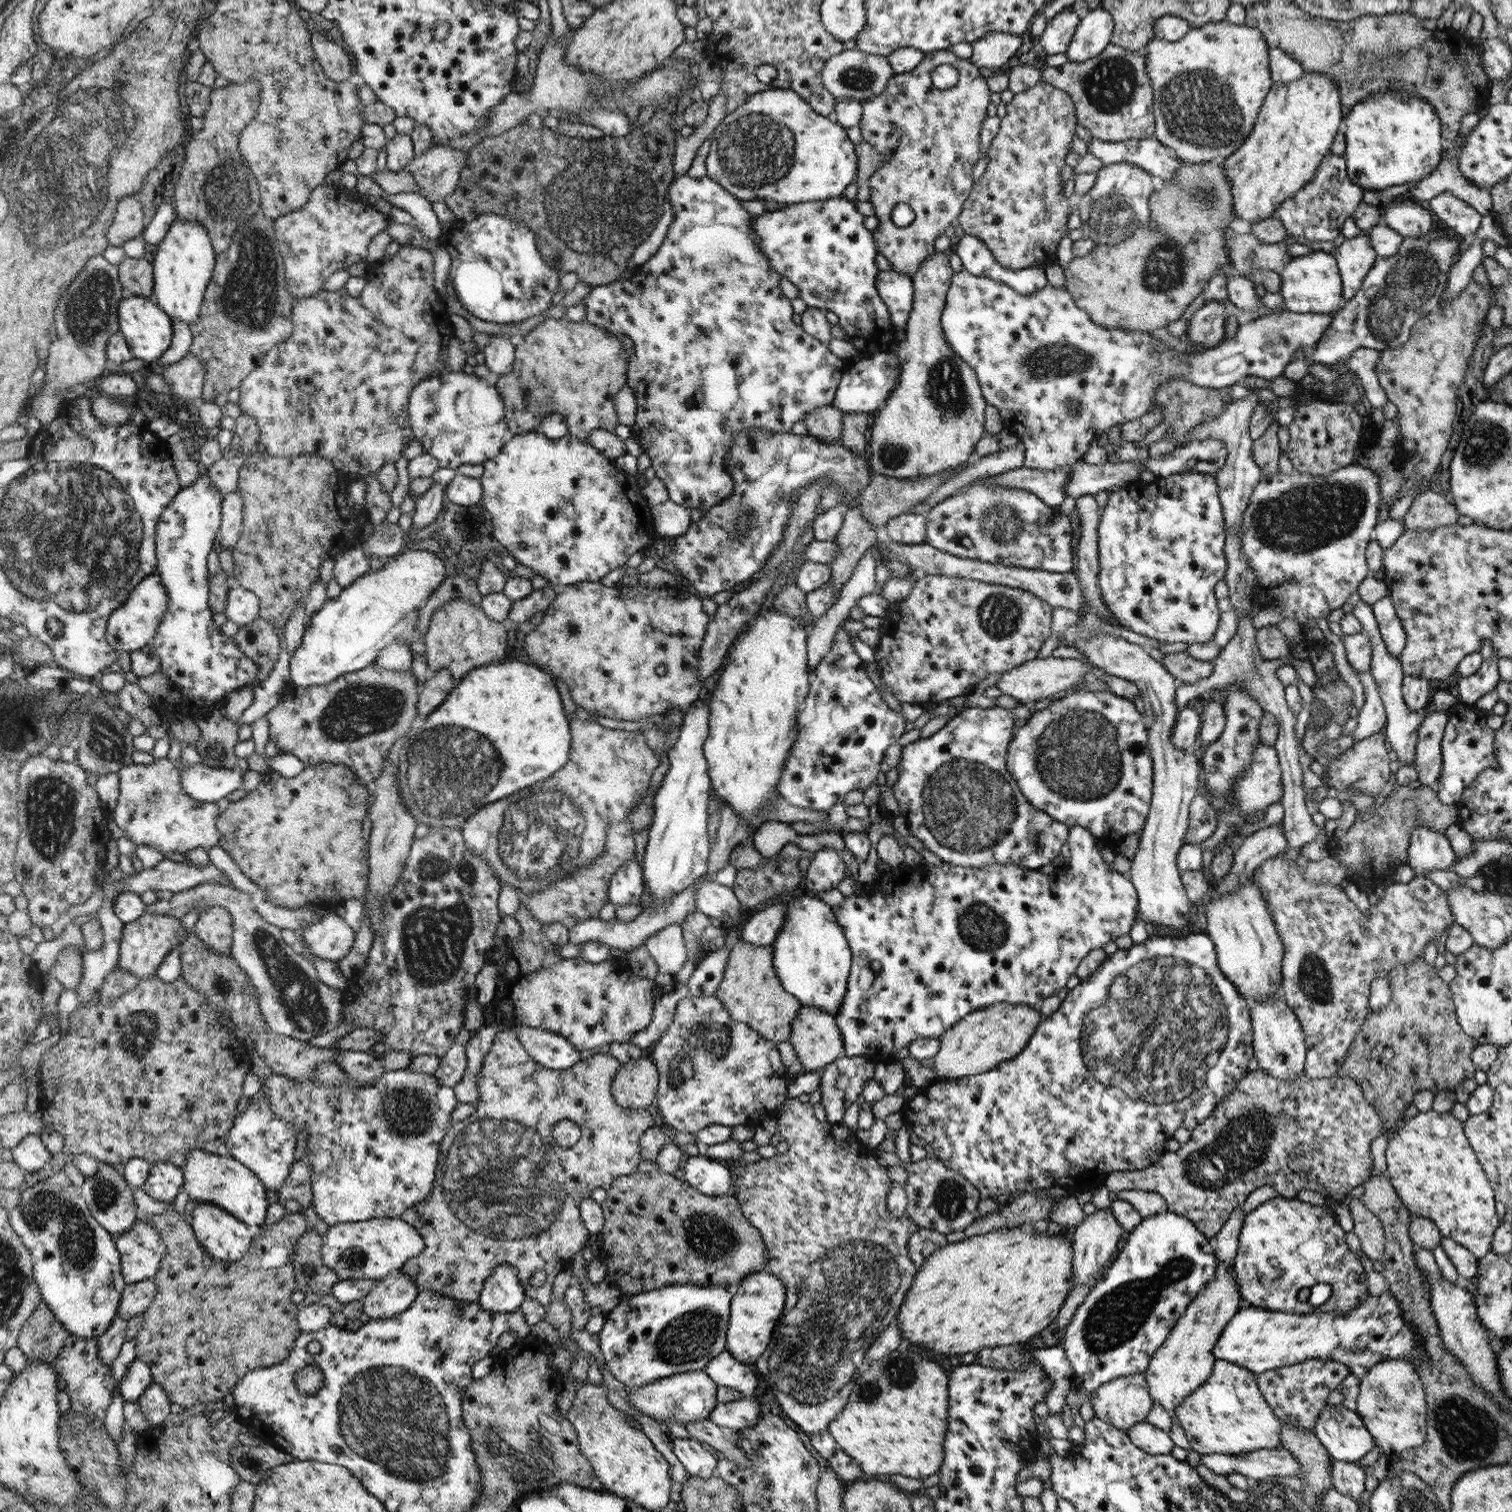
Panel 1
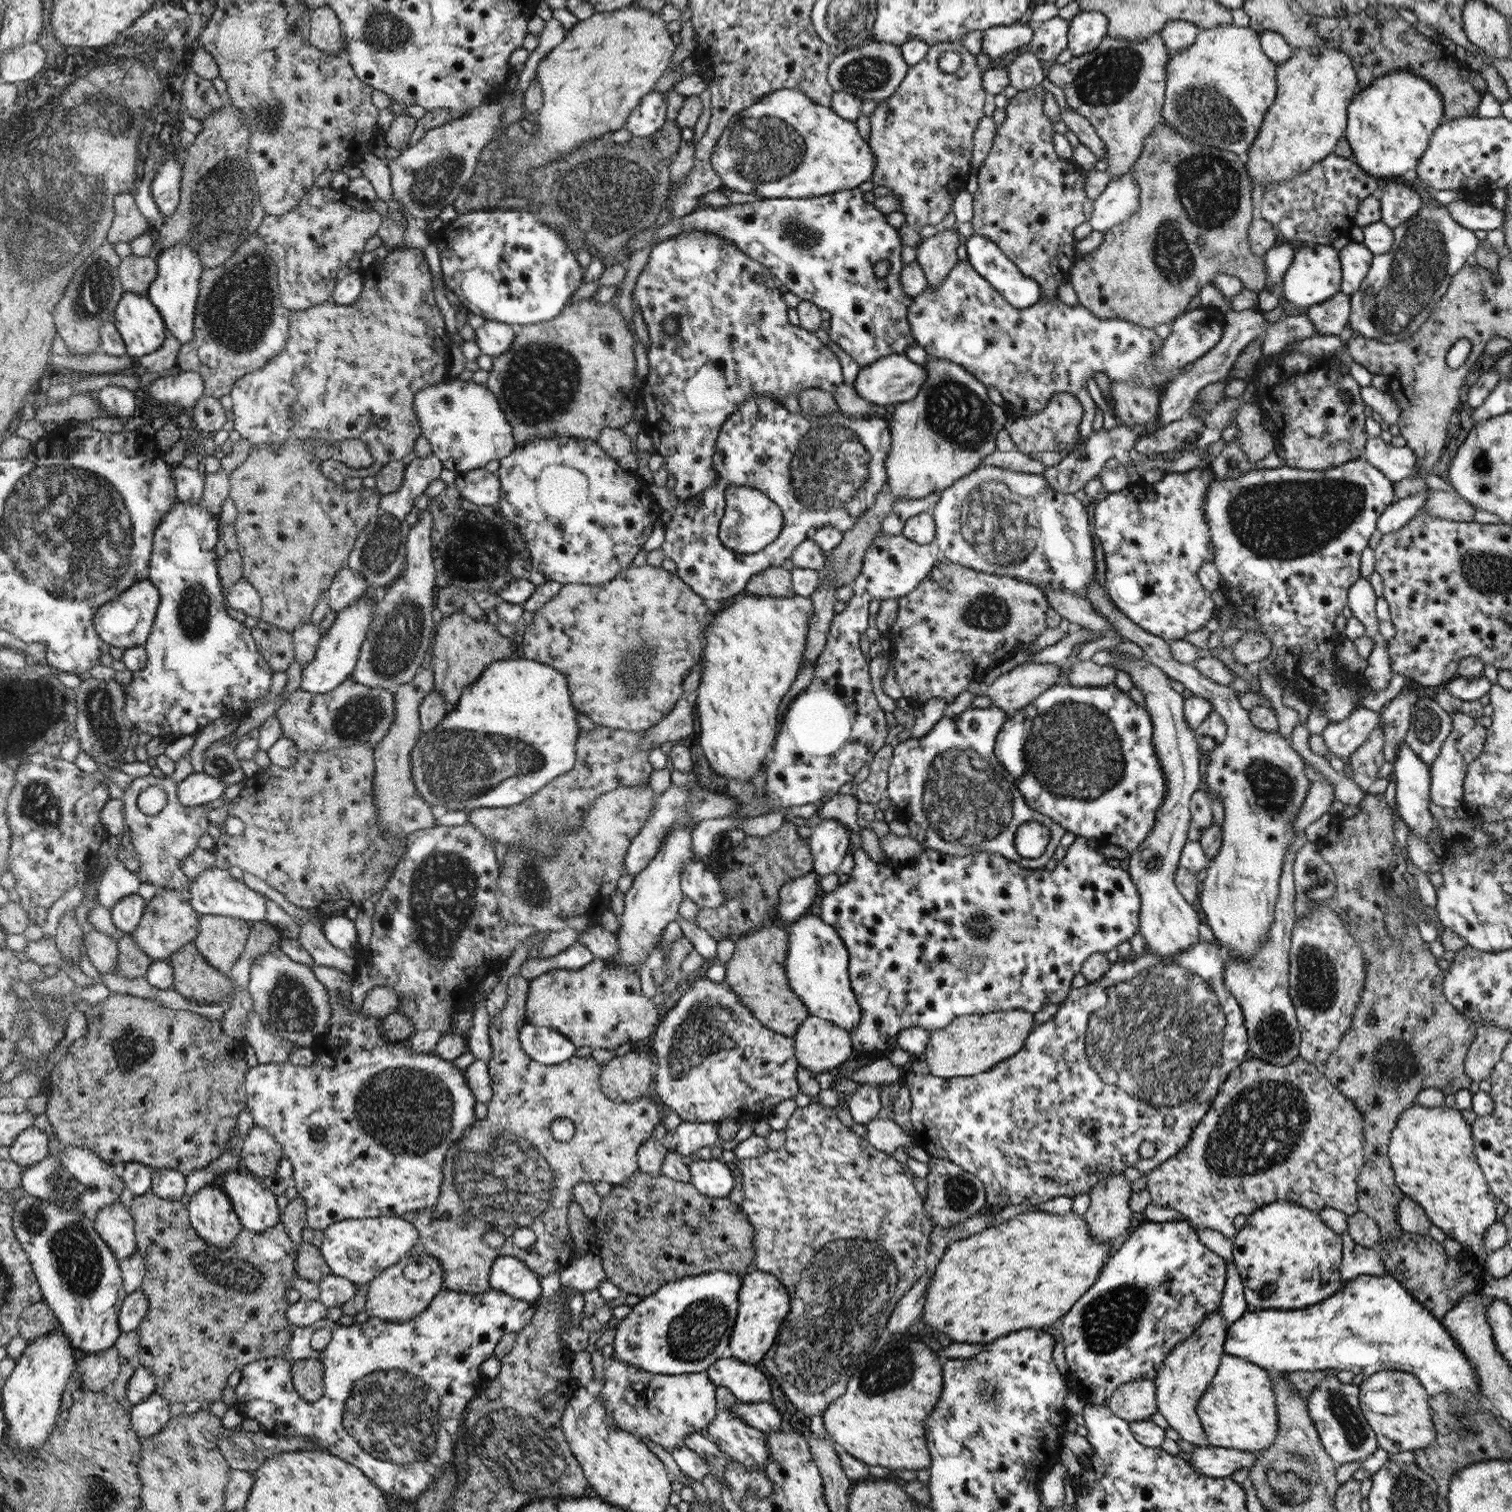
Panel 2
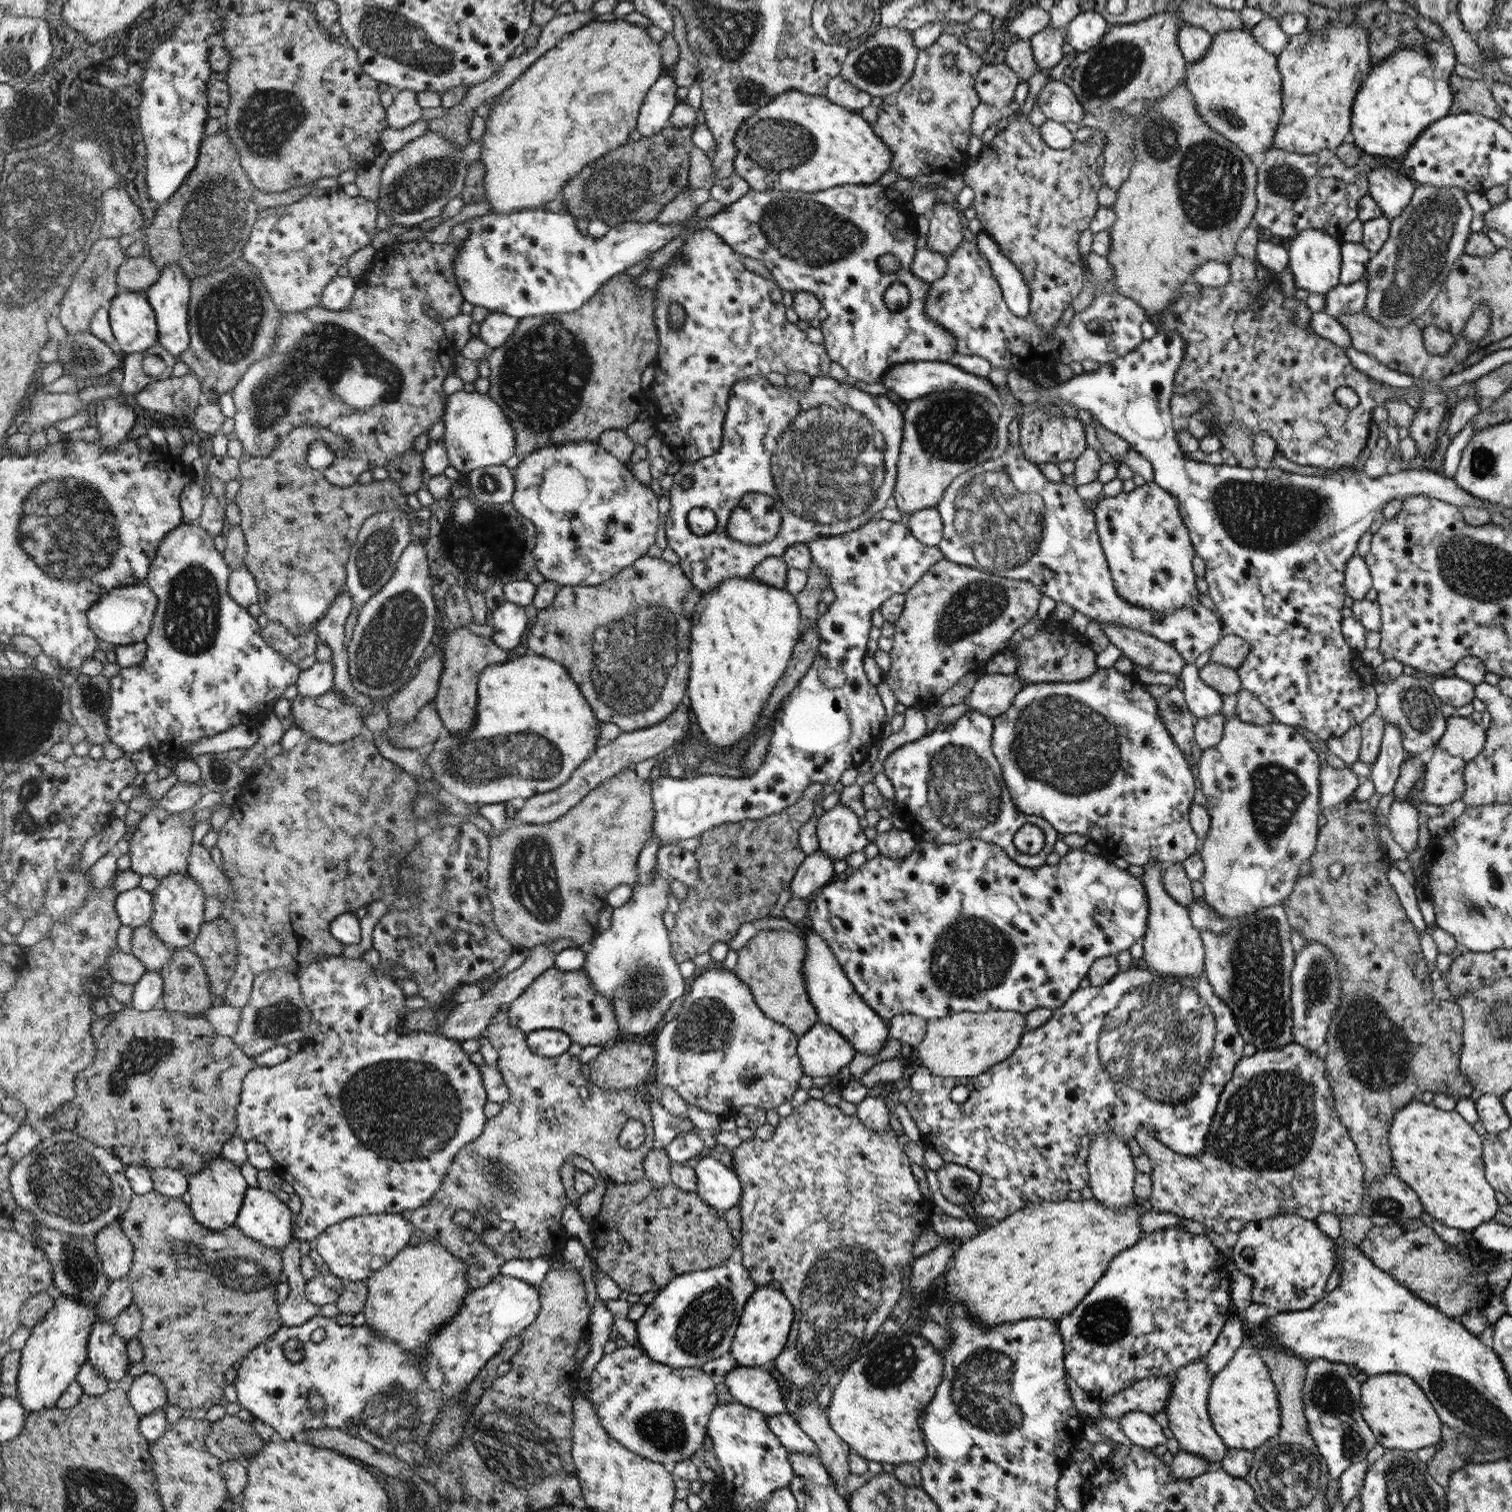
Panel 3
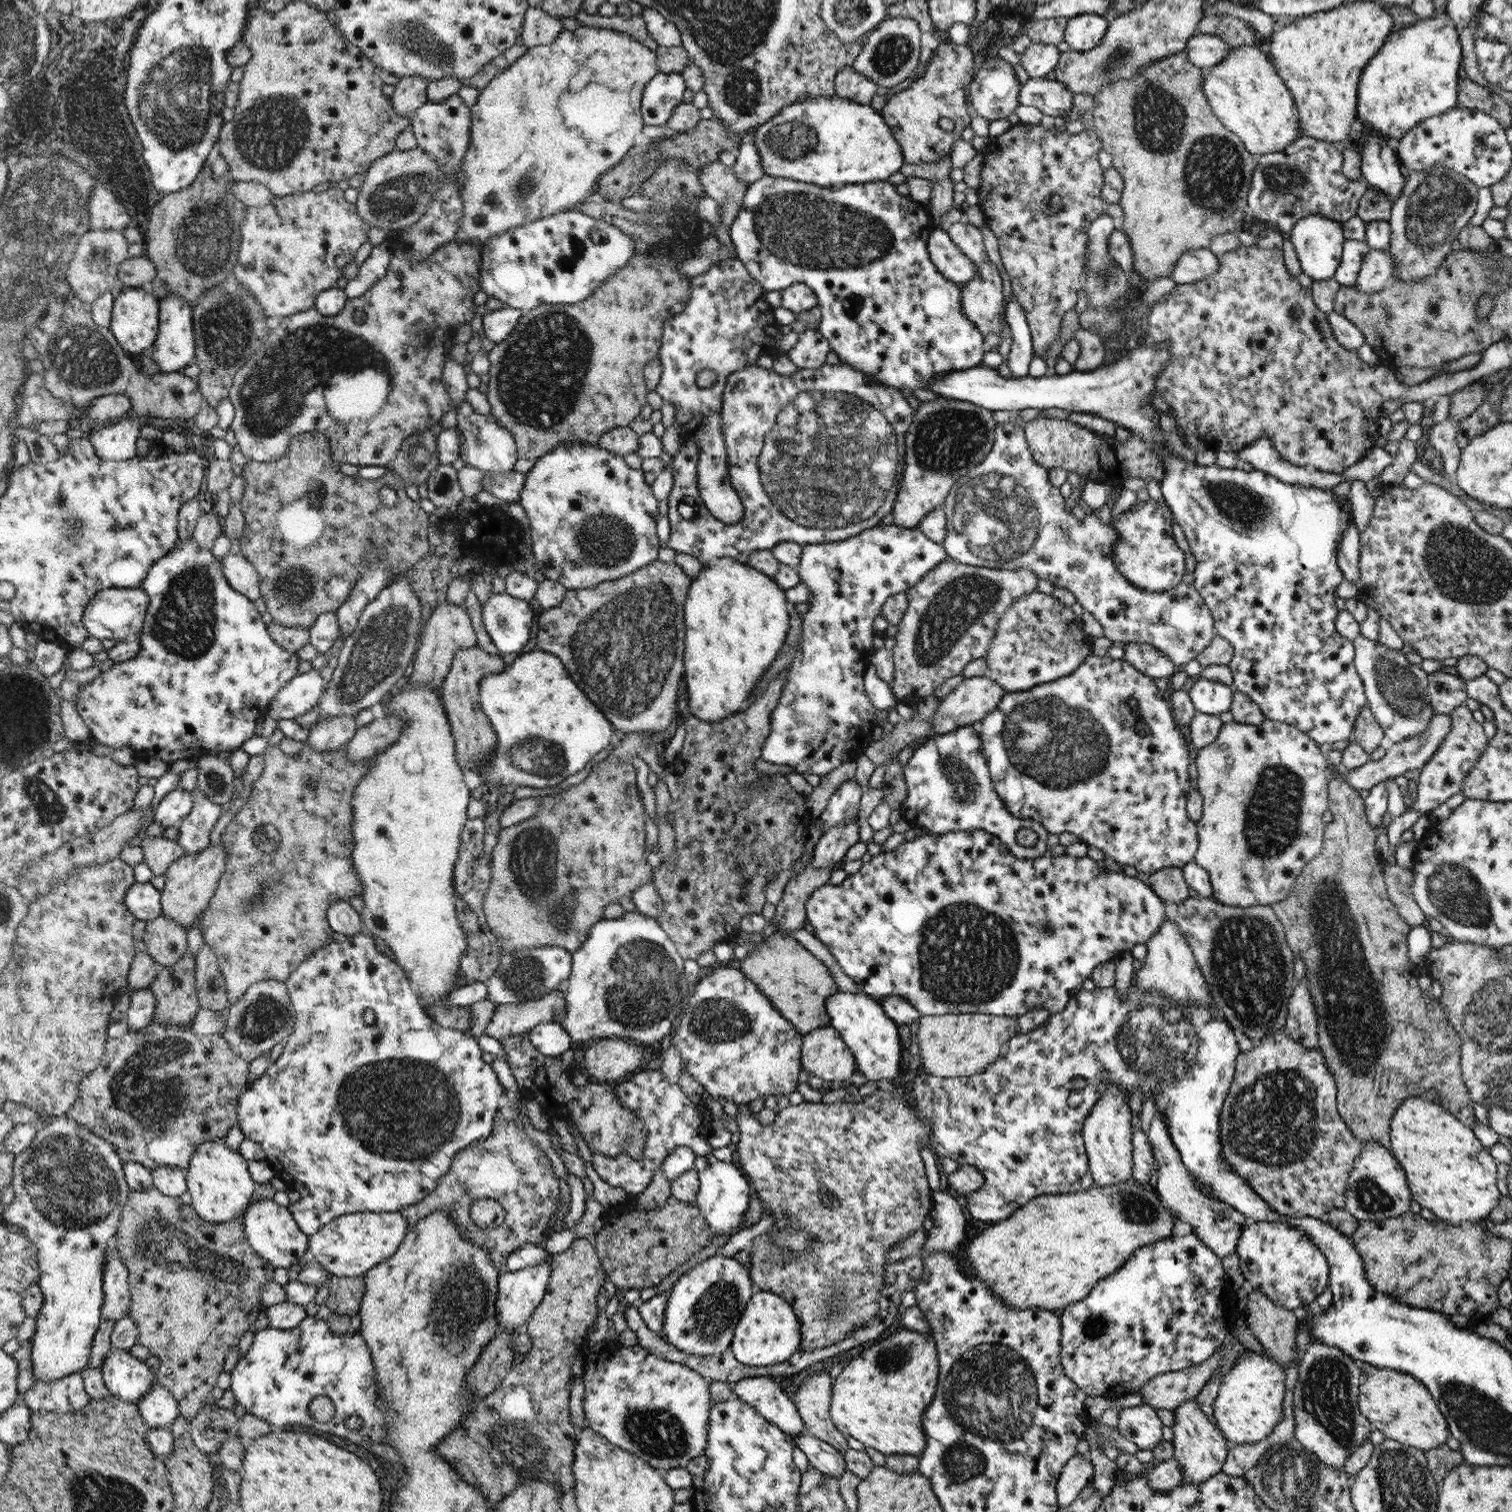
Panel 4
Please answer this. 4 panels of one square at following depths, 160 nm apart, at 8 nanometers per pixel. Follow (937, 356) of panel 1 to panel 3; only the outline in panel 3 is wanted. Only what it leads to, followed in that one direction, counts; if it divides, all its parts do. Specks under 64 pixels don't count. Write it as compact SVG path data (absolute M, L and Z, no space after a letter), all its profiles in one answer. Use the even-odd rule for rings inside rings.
M934 203L933 210L928 214L930 221L927 247L938 249L943 256L950 256L956 247L964 241L962 238L962 222L960 214L948 203ZM954 388L909 401L903 416L903 440L893 497L898 510L911 517L920 510L935 508L959 475L990 460L996 450L1000 412L987 398Z

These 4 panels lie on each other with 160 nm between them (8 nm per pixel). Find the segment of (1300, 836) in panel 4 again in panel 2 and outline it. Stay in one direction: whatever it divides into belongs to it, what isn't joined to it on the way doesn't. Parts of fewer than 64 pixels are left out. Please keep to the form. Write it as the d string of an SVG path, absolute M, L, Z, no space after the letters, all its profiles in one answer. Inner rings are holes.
M1098 580L1092 581L1090 595L1087 596L1091 605L1124 637L1138 645L1146 654L1146 658L1160 667L1170 679L1184 684L1195 696L1205 698L1226 723L1227 735L1220 746L1212 751L1210 762L1206 768L1206 784L1210 791L1221 799L1224 807L1224 822L1221 828L1221 847L1217 855L1210 859L1207 876L1201 882L1198 906L1201 916L1212 929L1217 944L1227 948L1233 956L1241 960L1253 960L1255 954L1269 941L1270 927L1275 917L1275 904L1279 893L1279 880L1282 874L1285 854L1289 844L1298 832L1293 828L1291 820L1303 806L1311 783L1304 770L1304 761L1298 753L1290 747L1282 735L1275 730L1266 732L1252 724L1249 712L1242 708L1232 686L1218 684L1211 678L1204 676L1193 664L1182 664L1173 658L1168 643L1158 636L1150 635L1130 620L1102 591Z

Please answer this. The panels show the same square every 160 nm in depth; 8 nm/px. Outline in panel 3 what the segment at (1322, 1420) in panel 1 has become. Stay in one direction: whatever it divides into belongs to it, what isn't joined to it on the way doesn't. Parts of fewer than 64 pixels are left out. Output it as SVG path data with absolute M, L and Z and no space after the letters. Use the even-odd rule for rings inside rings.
M1318 1358L1308 1361L1306 1367L1303 1384L1305 1419L1320 1455L1326 1461L1329 1478L1339 1481L1348 1466L1367 1461L1367 1455L1377 1445L1377 1440L1361 1415L1360 1383L1350 1373L1350 1366ZM1322 1414L1330 1416L1330 1428L1320 1420Z

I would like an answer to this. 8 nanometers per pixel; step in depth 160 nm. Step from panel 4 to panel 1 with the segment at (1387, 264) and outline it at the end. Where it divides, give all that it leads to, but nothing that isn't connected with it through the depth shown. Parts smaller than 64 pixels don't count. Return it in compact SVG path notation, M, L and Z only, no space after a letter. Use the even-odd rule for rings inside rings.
M964 269L956 272L954 278L951 279L950 290L947 293L942 325L947 341L956 351L956 354L963 357L975 369L985 398L990 401L994 408L998 409L1003 429L1017 436L1020 444L1025 447L1024 467L1040 470L1058 470L1065 466L1071 466L1071 464L1080 461L1080 458L1086 454L1086 444L1090 444L1096 436L1102 437L1102 434L1106 435L1108 430L1115 424L1122 426L1125 422L1130 422L1139 416L1144 416L1152 406L1155 390L1164 380L1168 380L1169 378L1184 377L1198 386L1221 389L1240 383L1246 376L1258 376L1269 381L1280 376L1293 356L1299 354L1298 352L1301 352L1303 349L1312 349L1320 338L1323 337L1323 330L1326 330L1326 327L1332 322L1333 314L1335 313L1298 314L1288 310L1280 311L1279 313L1270 313L1248 324L1239 325L1237 333L1232 338L1224 339L1218 346L1205 350L1202 354L1187 356L1184 353L1176 353L1176 351L1170 350L1164 343L1160 343L1160 341L1154 341L1150 332L1124 330L1123 328L1106 329L1102 325L1097 325L1091 320L1089 313L1075 304L1074 298L1067 292L1066 288L1052 286L1048 283L1044 288L1037 290L1038 292L1034 292L1030 296L1022 296L1022 294L1018 294L1016 291L1003 282L998 282L998 280L993 280L983 275L976 276ZM1073 400L1079 401L1079 415L1073 415L1071 412Z

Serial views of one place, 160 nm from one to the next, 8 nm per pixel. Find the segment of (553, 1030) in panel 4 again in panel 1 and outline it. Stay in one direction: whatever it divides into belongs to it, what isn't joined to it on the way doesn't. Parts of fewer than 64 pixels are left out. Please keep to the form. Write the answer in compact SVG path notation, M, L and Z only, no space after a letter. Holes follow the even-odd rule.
M520 1027L515 1032L522 1042L524 1049L530 1054L532 1060L538 1061L544 1068L552 1070L566 1070L580 1062L580 1052L575 1046L559 1033L550 1032L544 1028Z

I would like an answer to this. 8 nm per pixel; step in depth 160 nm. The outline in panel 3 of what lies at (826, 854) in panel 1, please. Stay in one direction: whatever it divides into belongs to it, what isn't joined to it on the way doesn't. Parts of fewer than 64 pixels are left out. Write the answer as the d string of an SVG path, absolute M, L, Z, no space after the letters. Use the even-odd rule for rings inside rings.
M839 802L818 815L816 834L819 851L829 854L834 861L863 850L870 842L860 826L859 817Z

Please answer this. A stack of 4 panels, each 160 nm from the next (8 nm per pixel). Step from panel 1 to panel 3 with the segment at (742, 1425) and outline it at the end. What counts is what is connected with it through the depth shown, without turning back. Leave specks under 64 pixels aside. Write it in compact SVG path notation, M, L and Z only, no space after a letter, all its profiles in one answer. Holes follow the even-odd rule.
M786 1412L779 1415L768 1415L766 1419L772 1431L788 1449L818 1457L815 1441L798 1426L794 1416Z

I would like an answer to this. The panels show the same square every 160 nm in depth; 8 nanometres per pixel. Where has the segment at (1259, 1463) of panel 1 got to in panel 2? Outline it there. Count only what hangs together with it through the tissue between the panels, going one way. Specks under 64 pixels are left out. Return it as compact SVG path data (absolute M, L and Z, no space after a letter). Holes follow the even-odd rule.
M1208 1446L1195 1447L1190 1452L1190 1456L1188 1464L1200 1476L1225 1478L1232 1477L1232 1474L1237 1469L1246 1469L1246 1471L1250 1472L1250 1468L1256 1462L1257 1454L1236 1449Z

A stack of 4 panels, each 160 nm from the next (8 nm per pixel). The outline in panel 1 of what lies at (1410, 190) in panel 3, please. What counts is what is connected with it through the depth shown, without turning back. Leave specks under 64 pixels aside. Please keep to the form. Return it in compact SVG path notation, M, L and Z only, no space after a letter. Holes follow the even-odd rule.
M1406 200L1394 202L1382 210L1382 224L1389 226L1403 237L1416 238L1430 233L1432 228L1432 214L1417 201Z

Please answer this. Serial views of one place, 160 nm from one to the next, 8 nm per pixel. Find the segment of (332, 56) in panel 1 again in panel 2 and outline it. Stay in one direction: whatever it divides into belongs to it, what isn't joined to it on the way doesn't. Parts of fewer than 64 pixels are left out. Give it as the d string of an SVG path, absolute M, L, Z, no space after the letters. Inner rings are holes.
M327 5L313 9L311 44L324 56L344 52L345 39L340 31L340 20Z

